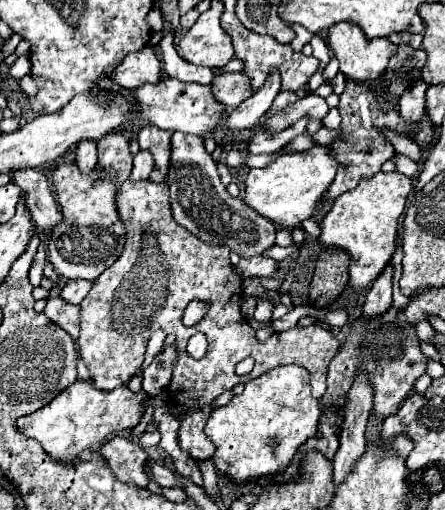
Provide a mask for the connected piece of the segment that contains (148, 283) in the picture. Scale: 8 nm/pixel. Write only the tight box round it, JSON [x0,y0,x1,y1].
[78,131,340,459]

